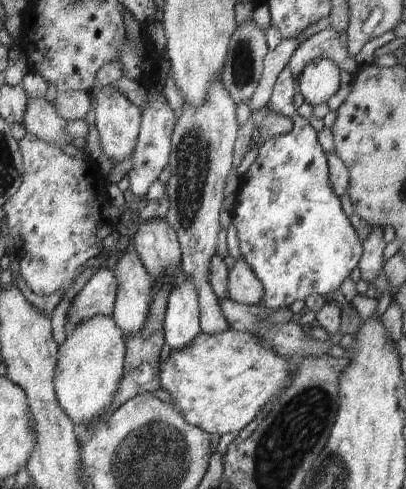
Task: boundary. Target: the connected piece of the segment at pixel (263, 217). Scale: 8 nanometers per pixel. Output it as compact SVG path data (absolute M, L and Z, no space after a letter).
M286 66L279 74L271 100L266 105L271 112L291 118L293 129L288 134L273 136L263 142L255 162L241 177L240 187L235 193L236 202L231 210L241 257L265 290L260 306L270 310L290 308L296 300L305 301L312 294L330 301L331 293L341 288L343 281L359 266L363 254L362 242L329 182L327 156L319 145L318 132L311 127L309 119L299 116L298 108L293 104L295 79L289 66Z

